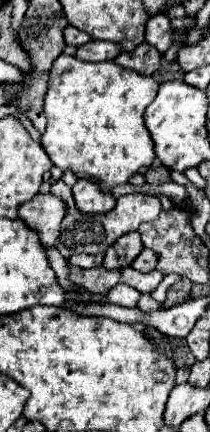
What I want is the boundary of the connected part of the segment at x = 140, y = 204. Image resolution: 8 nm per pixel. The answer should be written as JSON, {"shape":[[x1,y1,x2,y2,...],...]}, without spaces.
{"shape":[[127,194,117,200,117,206,111,212,105,214,85,214,85,212,75,212,67,214,61,222,61,234,57,240,57,250,61,252,63,258,71,258,73,254,99,254,105,252,117,238,123,234,129,234,139,228,143,222,151,222,159,216,161,202,155,196,145,196,145,194]]}

